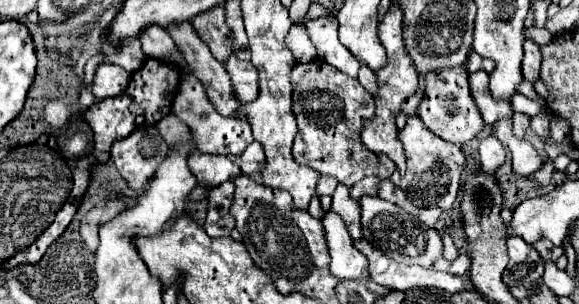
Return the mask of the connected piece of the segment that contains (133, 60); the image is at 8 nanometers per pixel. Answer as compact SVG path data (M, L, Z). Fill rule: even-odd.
M125 40L125 44L121 44L121 48L113 48L109 42L105 42L103 54L107 56L109 62L123 66L127 72L139 70L147 60L139 40Z

